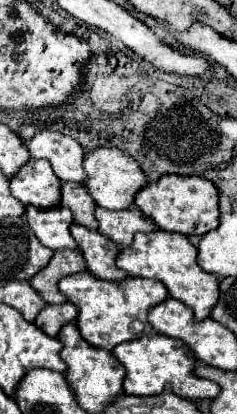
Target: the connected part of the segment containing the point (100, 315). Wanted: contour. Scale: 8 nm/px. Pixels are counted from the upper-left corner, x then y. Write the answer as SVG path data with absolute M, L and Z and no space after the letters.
M91 272L73 274L59 282L59 290L79 308L77 328L81 336L95 348L113 350L117 344L155 334L155 328L147 322L147 312L167 300L167 288L157 280L127 278L121 282L107 282L95 278Z

